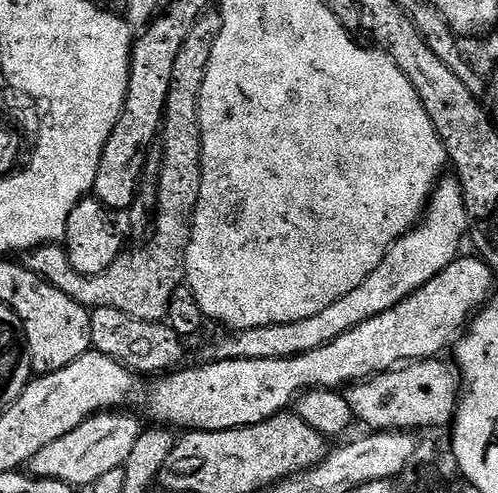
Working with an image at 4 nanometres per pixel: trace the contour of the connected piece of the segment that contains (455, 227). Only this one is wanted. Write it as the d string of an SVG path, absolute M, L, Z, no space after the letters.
M448 175L437 181L432 198L424 216L416 222L415 227L406 235L402 235L390 247L386 259L366 275L366 283L362 283L350 295L342 295L338 303L330 303L326 311L318 311L318 315L310 315L310 319L298 319L298 323L280 323L261 329L242 329L235 335L228 335L221 345L212 349L211 356L217 361L230 359L286 359L306 355L306 351L318 351L318 347L326 347L326 343L334 343L338 335L346 335L346 331L354 331L362 323L374 319L374 315L382 315L394 307L398 307L407 297L413 297L419 289L426 287L430 279L442 275L446 267L450 267L461 256L460 249L466 245L470 233L470 218L464 198L464 188L455 176Z

